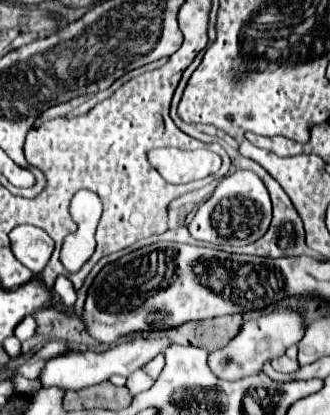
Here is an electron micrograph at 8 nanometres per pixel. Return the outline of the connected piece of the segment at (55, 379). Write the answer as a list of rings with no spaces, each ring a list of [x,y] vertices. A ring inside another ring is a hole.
[[[133,337],[131,341],[119,343],[117,347],[97,353],[97,351],[65,351],[53,359],[47,361],[47,365],[43,367],[41,375],[37,377],[41,381],[41,387],[59,387],[63,391],[79,391],[91,385],[97,385],[101,381],[107,381],[113,373],[127,377],[129,373],[137,371],[141,365],[145,365],[147,361],[151,361],[157,353],[161,353],[163,349],[167,349],[169,341],[167,339],[145,339],[145,337]]]

